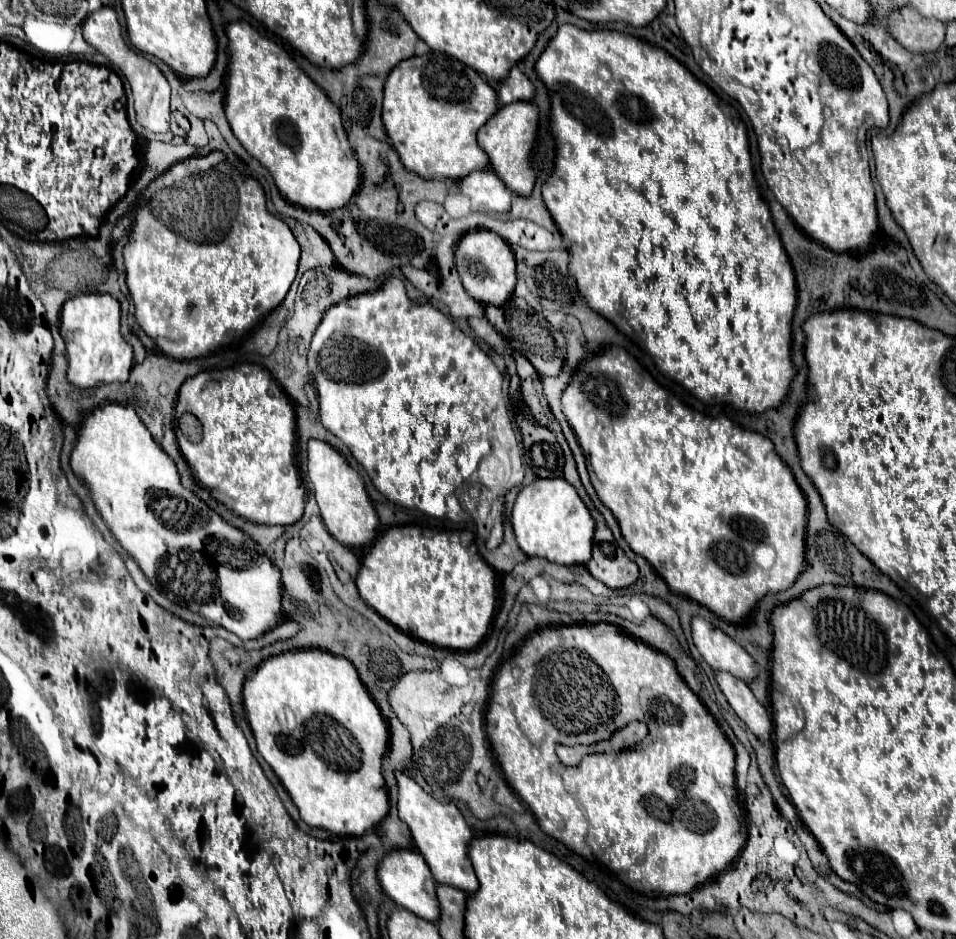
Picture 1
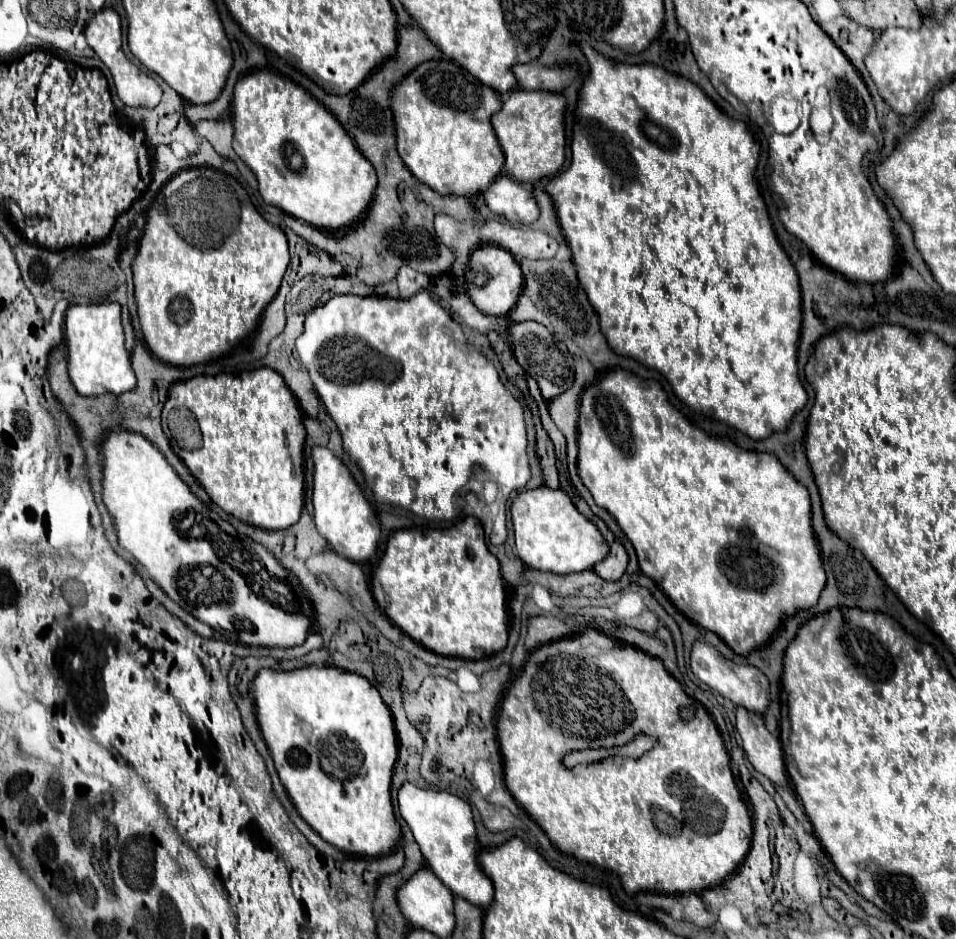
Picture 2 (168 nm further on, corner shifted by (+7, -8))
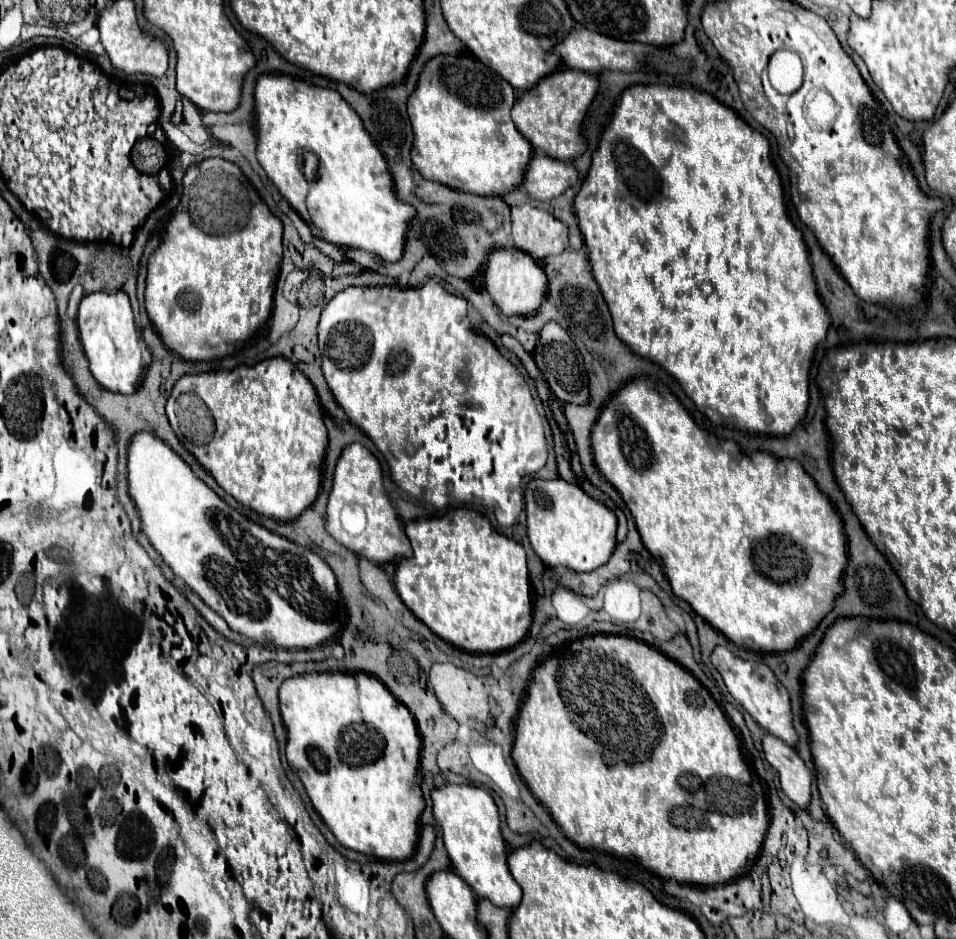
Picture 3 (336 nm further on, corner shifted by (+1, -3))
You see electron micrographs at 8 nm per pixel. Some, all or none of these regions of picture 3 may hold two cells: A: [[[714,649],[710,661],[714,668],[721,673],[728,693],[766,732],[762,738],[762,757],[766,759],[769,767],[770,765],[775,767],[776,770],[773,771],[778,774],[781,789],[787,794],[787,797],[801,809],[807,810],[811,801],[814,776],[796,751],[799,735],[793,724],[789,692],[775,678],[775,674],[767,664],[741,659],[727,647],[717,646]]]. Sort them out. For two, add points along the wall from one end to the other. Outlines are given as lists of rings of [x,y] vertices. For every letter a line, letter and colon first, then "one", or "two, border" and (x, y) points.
A: two, border (766, 734), (769, 733), (783, 743), (795, 748)

